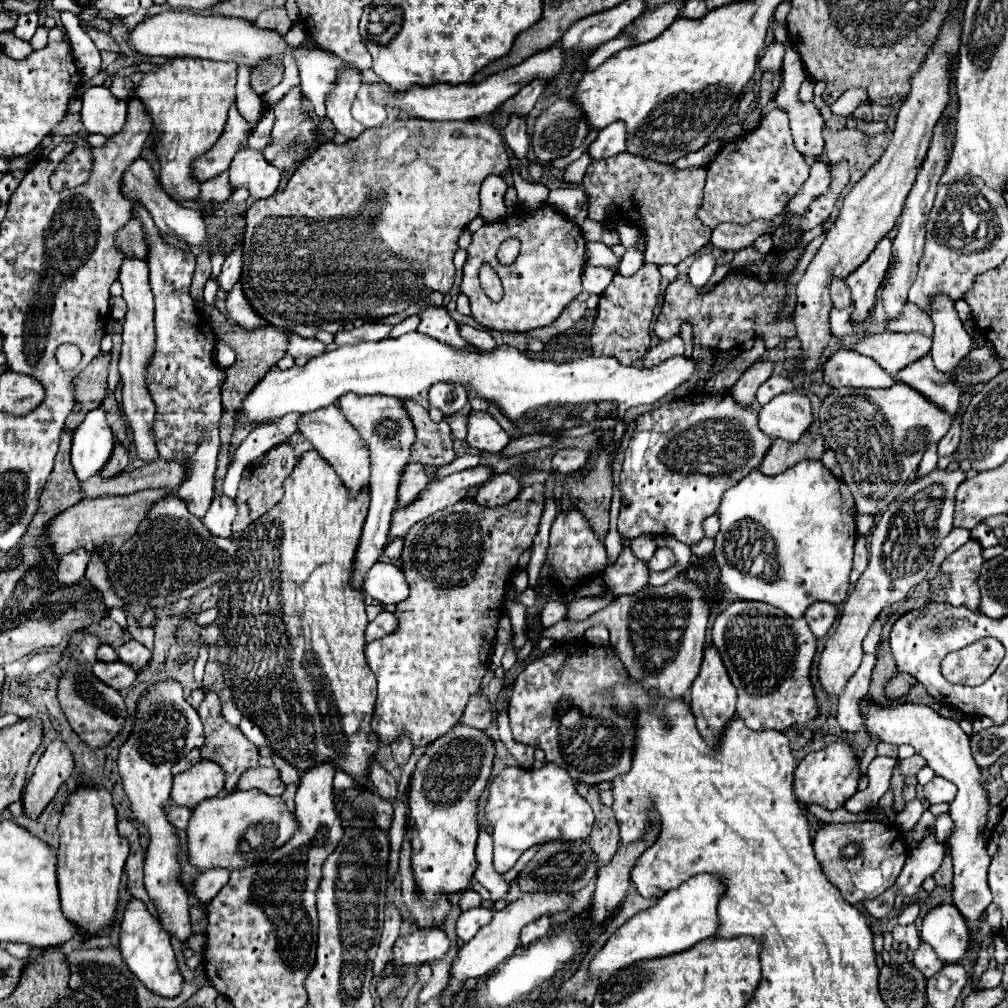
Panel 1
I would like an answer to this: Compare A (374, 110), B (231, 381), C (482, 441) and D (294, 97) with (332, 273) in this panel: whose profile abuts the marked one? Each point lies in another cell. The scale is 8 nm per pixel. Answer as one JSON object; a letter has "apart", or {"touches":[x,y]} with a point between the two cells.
{"A":{"touches":[376,127]},"B":{"touches":[278,327]},"C":"apart","D":{"touches":[309,156]}}

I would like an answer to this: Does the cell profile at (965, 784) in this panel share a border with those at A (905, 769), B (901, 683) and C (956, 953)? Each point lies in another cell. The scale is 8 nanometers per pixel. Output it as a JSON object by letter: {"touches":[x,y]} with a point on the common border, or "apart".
{"A":{"touches":[922,757]},"B":{"touches":[895,698]},"C":{"touches":[963,916]}}

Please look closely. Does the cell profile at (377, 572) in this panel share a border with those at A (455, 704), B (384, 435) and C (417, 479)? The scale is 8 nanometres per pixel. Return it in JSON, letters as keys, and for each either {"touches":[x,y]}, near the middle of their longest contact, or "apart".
{"A":{"touches":[407,585]},"B":{"touches":[367,574]},"C":"apart"}

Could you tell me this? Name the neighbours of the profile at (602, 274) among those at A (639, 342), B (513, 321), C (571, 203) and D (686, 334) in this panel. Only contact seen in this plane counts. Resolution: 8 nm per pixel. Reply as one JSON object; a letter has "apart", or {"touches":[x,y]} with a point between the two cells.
{"A":{"touches":[608,285]},"B":{"touches":[581,276]},"C":"apart","D":"apart"}

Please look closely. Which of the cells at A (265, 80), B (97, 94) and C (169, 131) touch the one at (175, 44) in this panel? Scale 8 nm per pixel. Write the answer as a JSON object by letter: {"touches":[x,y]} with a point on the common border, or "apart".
{"A":{"touches":[266,62]},"B":"apart","C":{"touches":[204,58]}}

